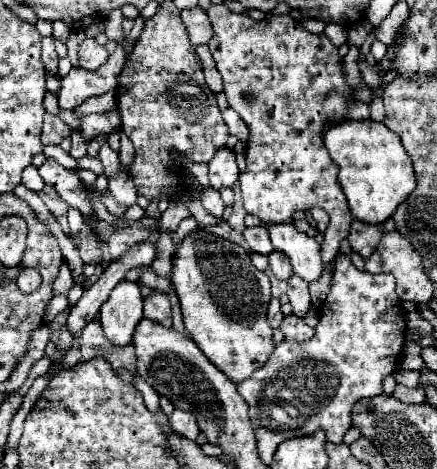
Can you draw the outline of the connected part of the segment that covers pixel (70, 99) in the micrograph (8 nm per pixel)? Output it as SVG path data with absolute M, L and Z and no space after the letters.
M117 47L115 53L109 57L109 61L97 71L85 71L81 67L73 67L69 75L61 79L59 107L75 109L89 97L103 95L111 89L117 89L117 79L123 63L125 63L125 51Z

